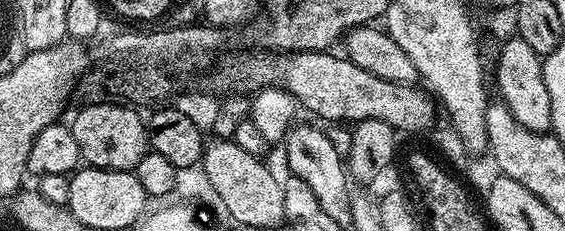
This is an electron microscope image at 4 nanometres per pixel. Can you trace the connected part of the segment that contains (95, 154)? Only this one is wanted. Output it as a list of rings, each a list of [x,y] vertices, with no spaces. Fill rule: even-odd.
[[[90,101],[87,104],[83,111],[75,113],[74,123],[69,124],[72,137],[76,137],[76,145],[80,145],[83,160],[91,167],[131,170],[148,150],[143,116],[138,116],[139,112],[133,106],[118,101]]]

